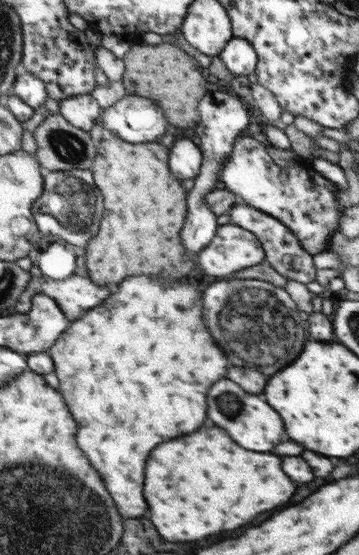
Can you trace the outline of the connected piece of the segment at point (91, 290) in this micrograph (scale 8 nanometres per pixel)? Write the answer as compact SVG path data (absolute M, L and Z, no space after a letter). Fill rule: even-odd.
M34 265L31 274L33 275L31 283L28 284L24 297L16 307L18 313L28 313L32 308L34 297L44 293L53 297L73 322L84 317L110 297L110 287L97 284L88 275L76 273L63 279L52 279L38 265Z

